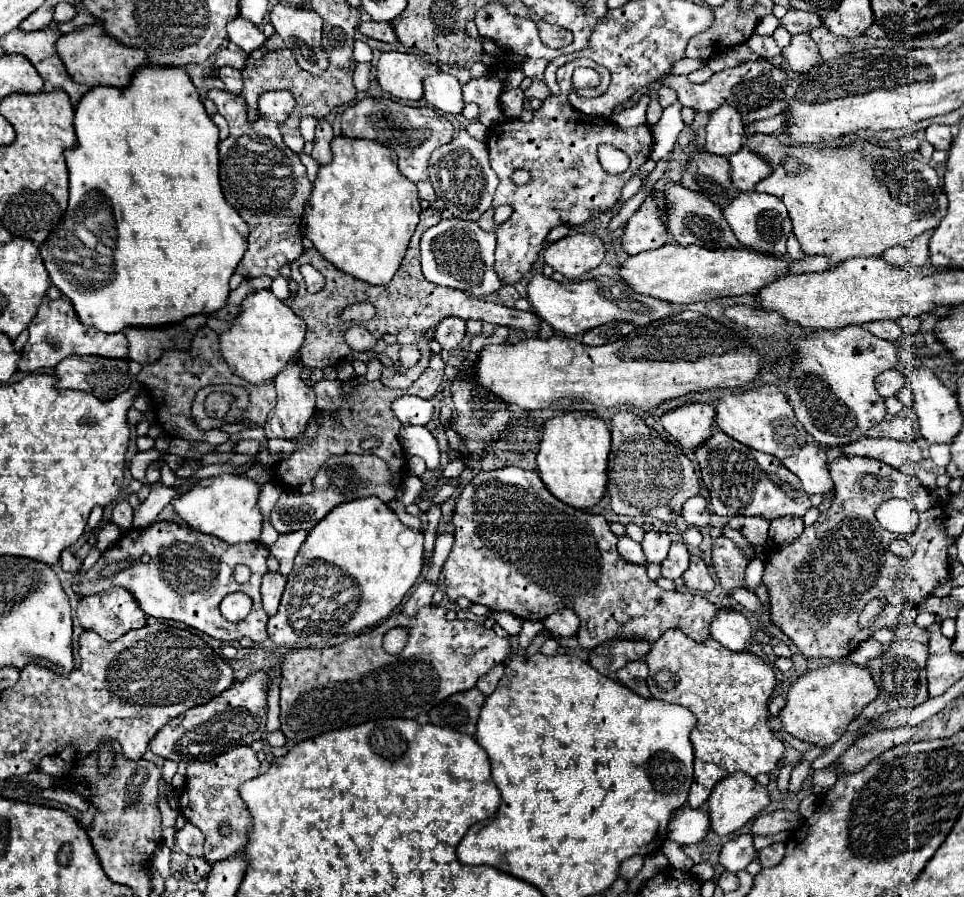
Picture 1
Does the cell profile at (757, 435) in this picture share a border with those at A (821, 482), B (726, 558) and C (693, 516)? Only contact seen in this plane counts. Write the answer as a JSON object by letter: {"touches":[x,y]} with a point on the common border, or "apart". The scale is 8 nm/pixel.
{"A":{"touches":[797,451]},"B":"apart","C":"apart"}

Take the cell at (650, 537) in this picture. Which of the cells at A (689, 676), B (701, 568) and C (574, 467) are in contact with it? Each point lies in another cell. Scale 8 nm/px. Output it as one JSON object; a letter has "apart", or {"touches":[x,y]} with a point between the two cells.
{"A":"apart","B":"apart","C":"apart"}

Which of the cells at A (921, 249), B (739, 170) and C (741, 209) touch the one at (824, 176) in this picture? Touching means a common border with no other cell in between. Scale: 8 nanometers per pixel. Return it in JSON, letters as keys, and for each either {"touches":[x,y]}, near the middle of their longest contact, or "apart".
{"A":{"touches":[918,235]},"B":{"touches":[764,160]},"C":{"touches":[782,202]}}

